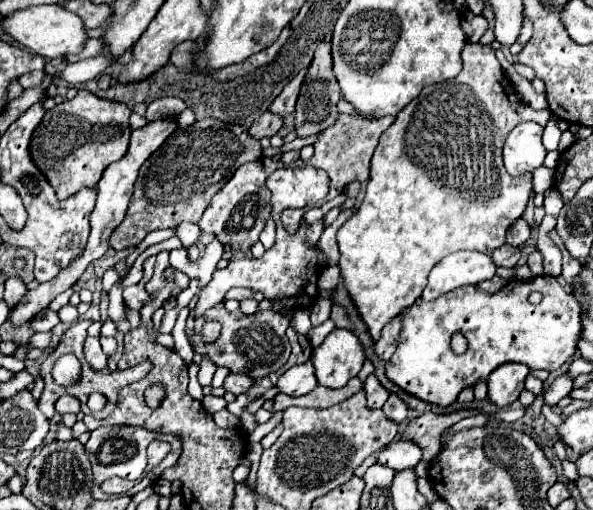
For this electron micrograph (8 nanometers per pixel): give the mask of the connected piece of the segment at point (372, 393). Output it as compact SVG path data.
M374 374L368 376L368 380L364 382L364 392L366 392L366 398L368 398L368 408L382 408L382 404L388 400L388 390L380 386L380 382L376 380Z

